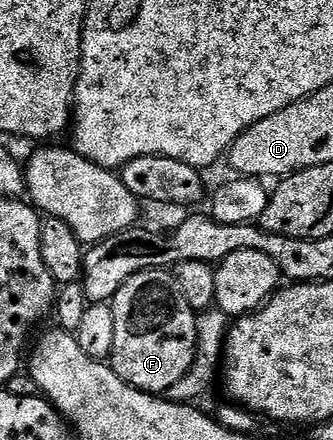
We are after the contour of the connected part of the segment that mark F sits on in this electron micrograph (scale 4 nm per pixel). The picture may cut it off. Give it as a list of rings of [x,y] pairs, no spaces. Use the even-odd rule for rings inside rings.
[[[151,268],[147,272],[138,272],[117,290],[110,301],[113,314],[113,350],[109,357],[112,370],[129,386],[142,392],[163,394],[174,383],[185,377],[185,372],[193,364],[197,328],[197,312],[190,308],[189,302],[181,296],[178,284],[170,271]]]

